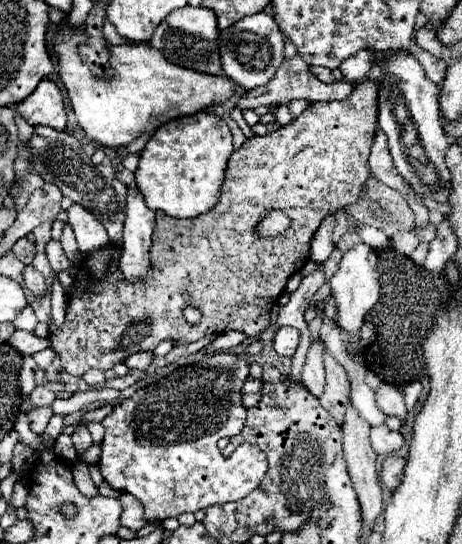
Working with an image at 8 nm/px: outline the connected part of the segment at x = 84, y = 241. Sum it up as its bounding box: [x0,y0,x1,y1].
[68,204,108,252]

